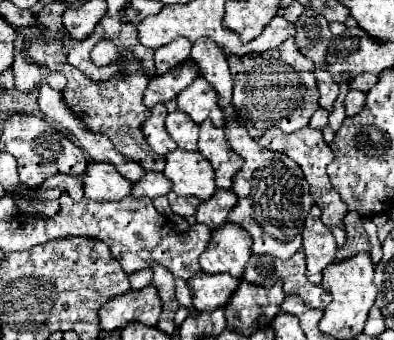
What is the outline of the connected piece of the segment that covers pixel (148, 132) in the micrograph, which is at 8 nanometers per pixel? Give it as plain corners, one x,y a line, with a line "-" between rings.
158,104
150,110
150,116
146,118
146,122
142,122
142,134
148,142
148,146
156,152
156,154
166,154
170,150
176,148
176,142
170,140
166,128
164,128
164,118
166,118
166,106

